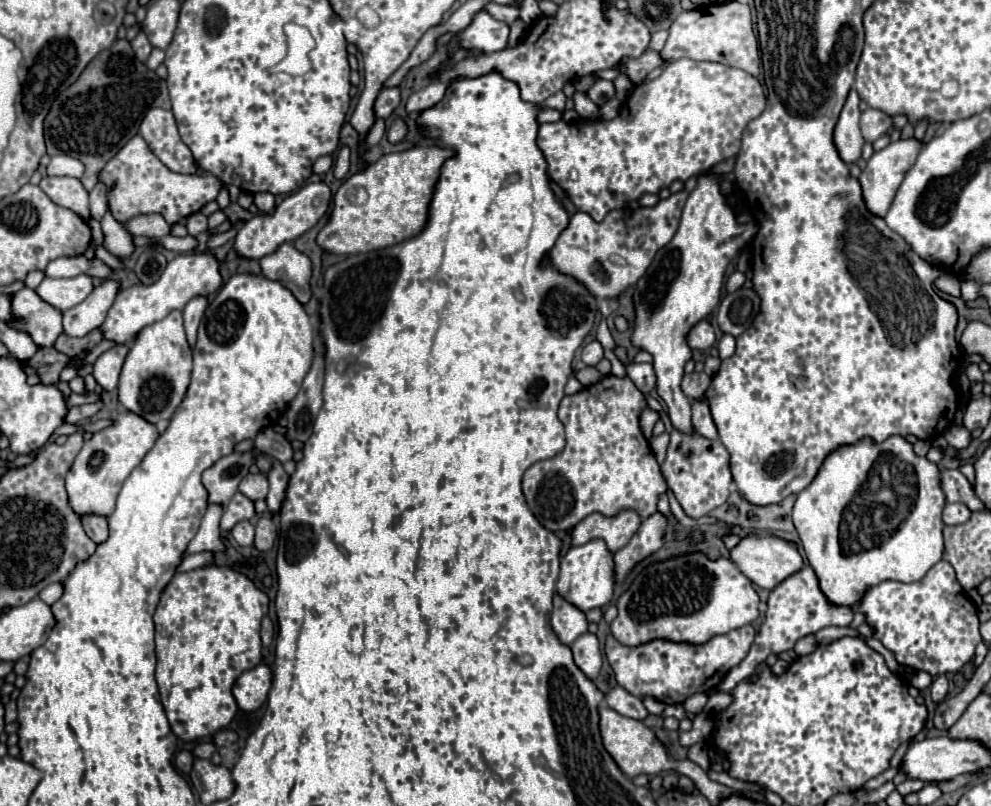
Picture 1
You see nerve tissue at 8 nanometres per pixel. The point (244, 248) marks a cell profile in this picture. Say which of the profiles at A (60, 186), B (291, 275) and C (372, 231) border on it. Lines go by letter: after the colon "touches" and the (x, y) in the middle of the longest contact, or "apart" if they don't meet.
A: apart
B: touches (274, 249)
C: touches (331, 201)

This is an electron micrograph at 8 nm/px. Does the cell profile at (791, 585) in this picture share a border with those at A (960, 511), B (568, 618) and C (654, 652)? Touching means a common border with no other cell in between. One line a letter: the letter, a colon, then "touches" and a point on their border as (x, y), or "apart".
A: apart
B: apart
C: touches (742, 659)

